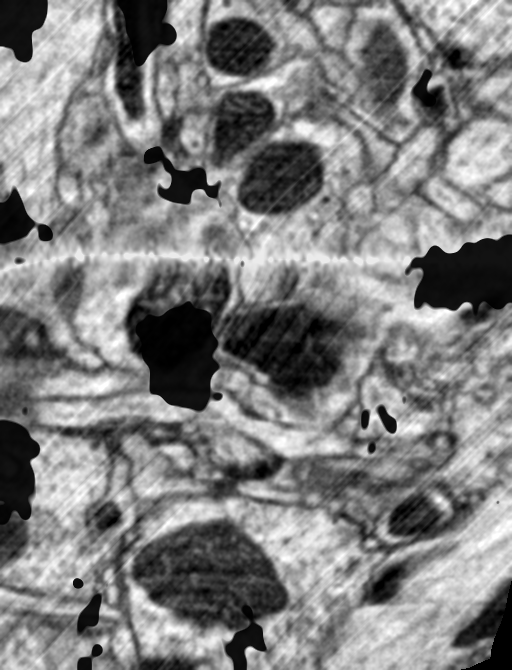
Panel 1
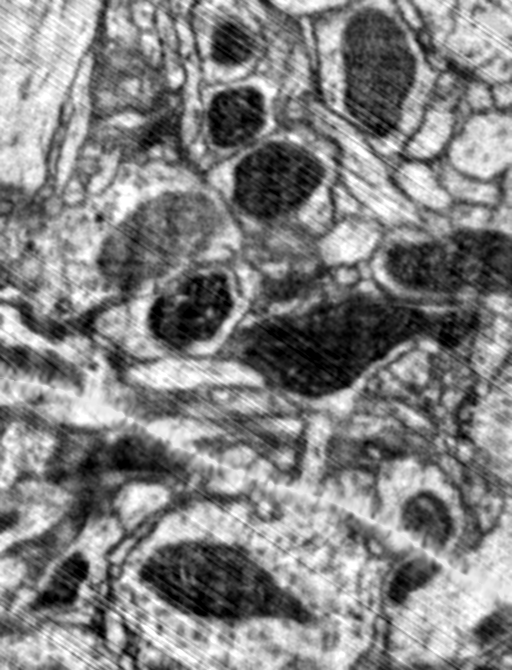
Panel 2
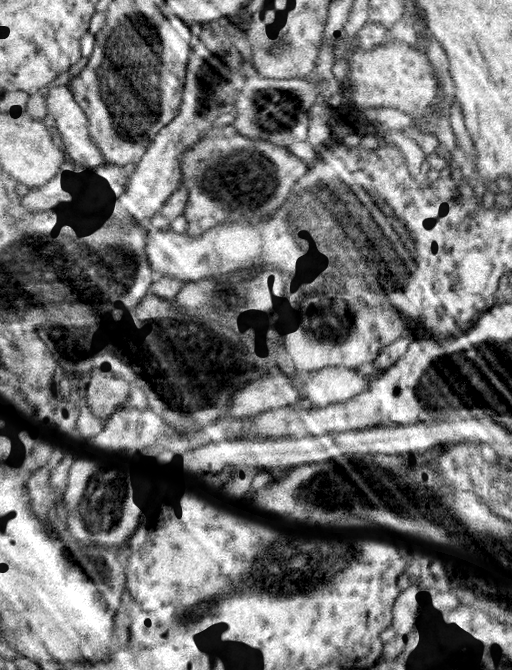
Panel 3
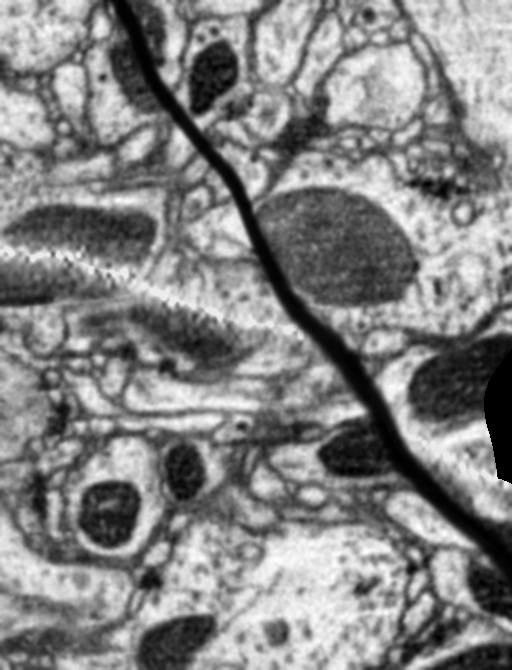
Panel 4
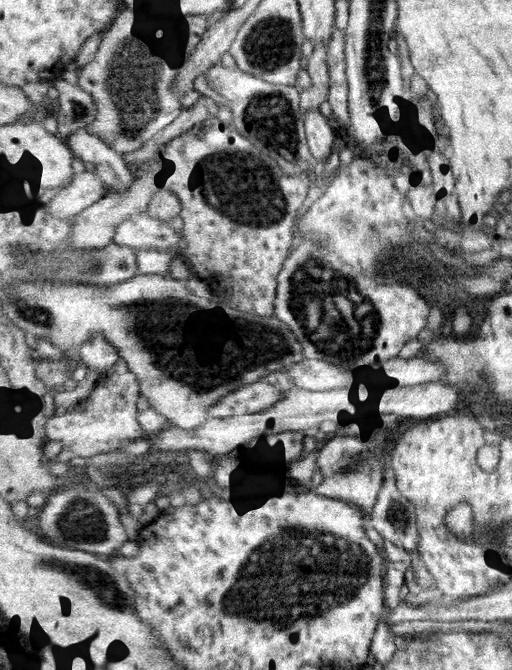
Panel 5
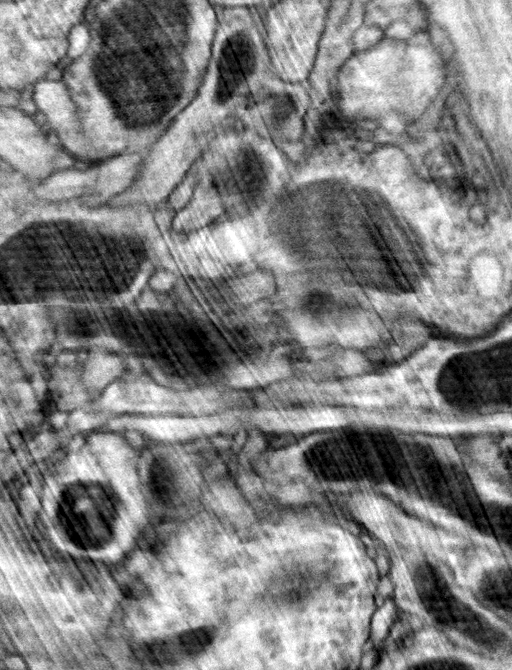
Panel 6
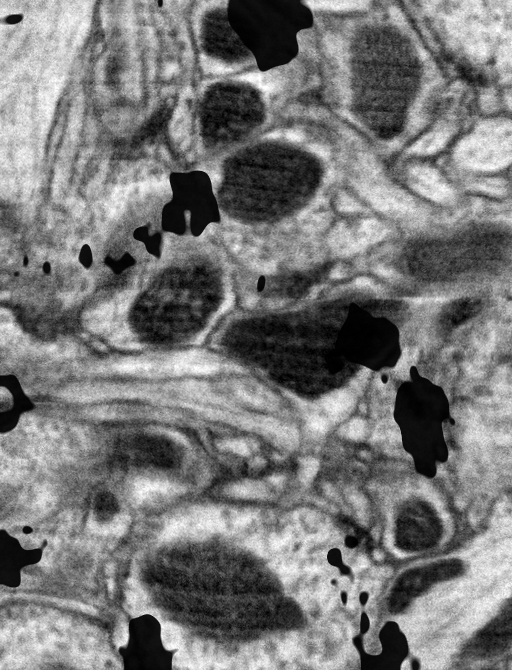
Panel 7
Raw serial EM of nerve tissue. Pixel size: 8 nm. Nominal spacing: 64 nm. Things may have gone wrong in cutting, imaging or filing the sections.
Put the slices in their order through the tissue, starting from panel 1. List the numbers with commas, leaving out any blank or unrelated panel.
1, 5, 7, 2, 3, 6, 4

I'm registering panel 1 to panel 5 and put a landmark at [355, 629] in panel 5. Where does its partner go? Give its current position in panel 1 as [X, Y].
[152, 627]

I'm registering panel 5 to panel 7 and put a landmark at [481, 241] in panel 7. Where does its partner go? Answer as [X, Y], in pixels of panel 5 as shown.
[29, 250]

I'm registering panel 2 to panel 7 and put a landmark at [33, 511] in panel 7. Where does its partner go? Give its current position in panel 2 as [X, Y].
[31, 523]

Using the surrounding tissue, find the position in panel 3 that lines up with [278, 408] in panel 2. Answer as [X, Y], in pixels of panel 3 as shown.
[228, 433]

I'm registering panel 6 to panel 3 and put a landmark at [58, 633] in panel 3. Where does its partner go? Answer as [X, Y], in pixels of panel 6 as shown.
[47, 634]

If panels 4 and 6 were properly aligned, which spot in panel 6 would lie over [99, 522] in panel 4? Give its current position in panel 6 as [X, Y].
[76, 521]

